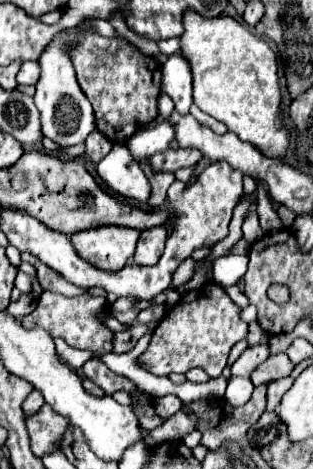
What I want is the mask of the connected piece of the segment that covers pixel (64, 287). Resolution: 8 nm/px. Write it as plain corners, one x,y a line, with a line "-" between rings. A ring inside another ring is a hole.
22,253
22,261
28,261
30,265
36,267
38,281
45,291
60,293
67,297
74,297
78,293
88,291
88,289
76,287
76,285
68,282
53,269
42,263
40,259
30,255
30,253

